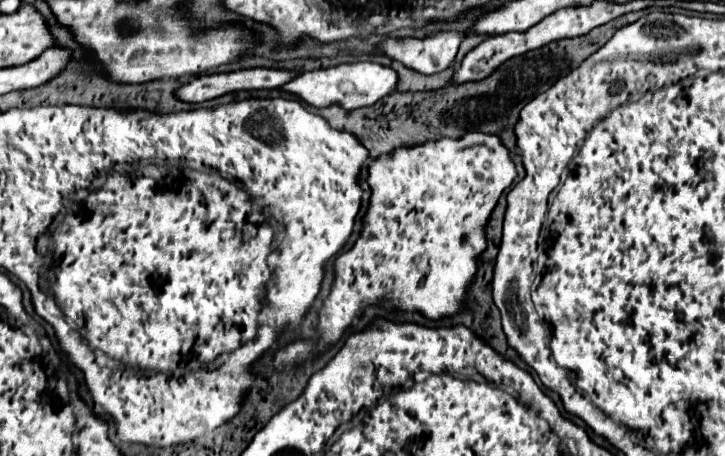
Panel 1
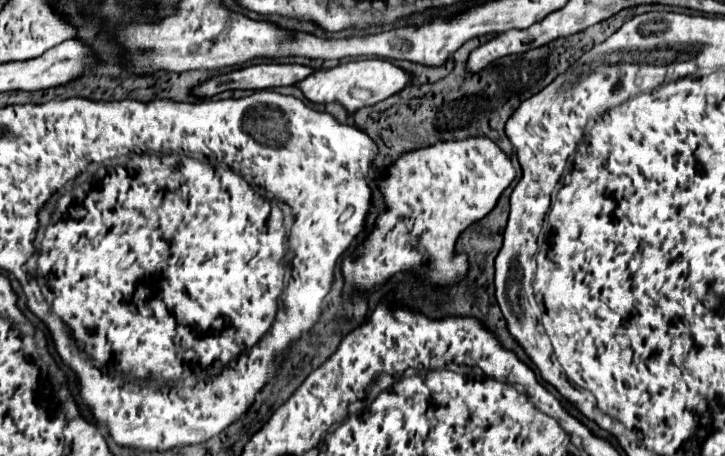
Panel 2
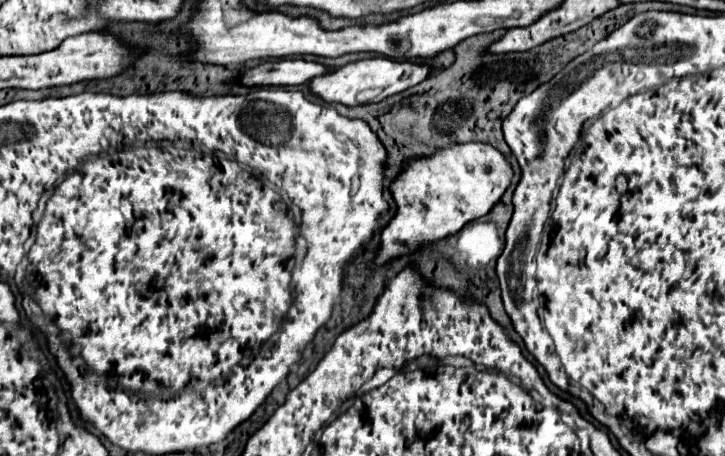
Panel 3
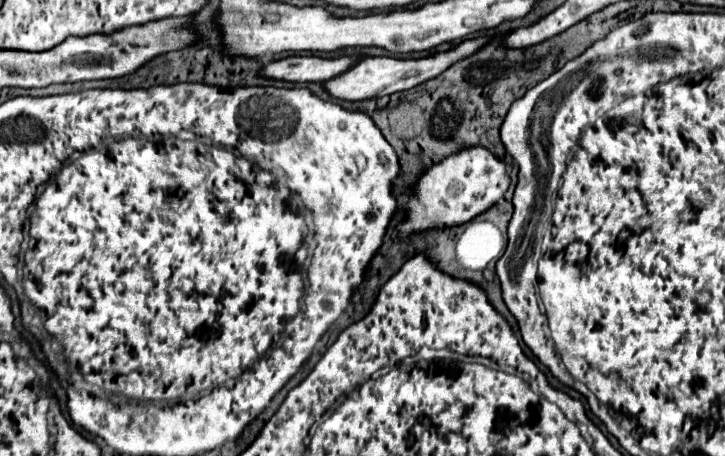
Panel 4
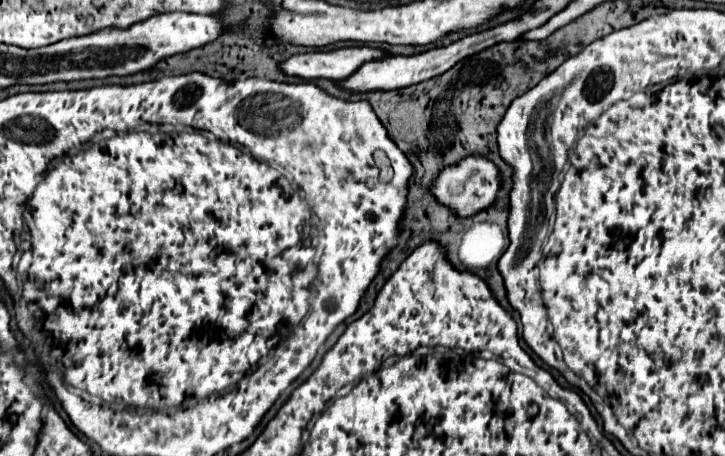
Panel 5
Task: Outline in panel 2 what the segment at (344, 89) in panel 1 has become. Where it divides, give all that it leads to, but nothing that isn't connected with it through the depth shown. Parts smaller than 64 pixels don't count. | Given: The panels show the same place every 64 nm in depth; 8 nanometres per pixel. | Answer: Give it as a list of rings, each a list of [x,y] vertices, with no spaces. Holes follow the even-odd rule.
[[[358,60],[358,62],[340,64],[330,70],[316,70],[296,86],[314,104],[340,102],[348,112],[356,112],[358,108],[372,106],[372,104],[400,92],[408,84],[410,84],[410,74],[406,74],[404,70],[400,70],[398,66],[394,66],[388,60]]]

